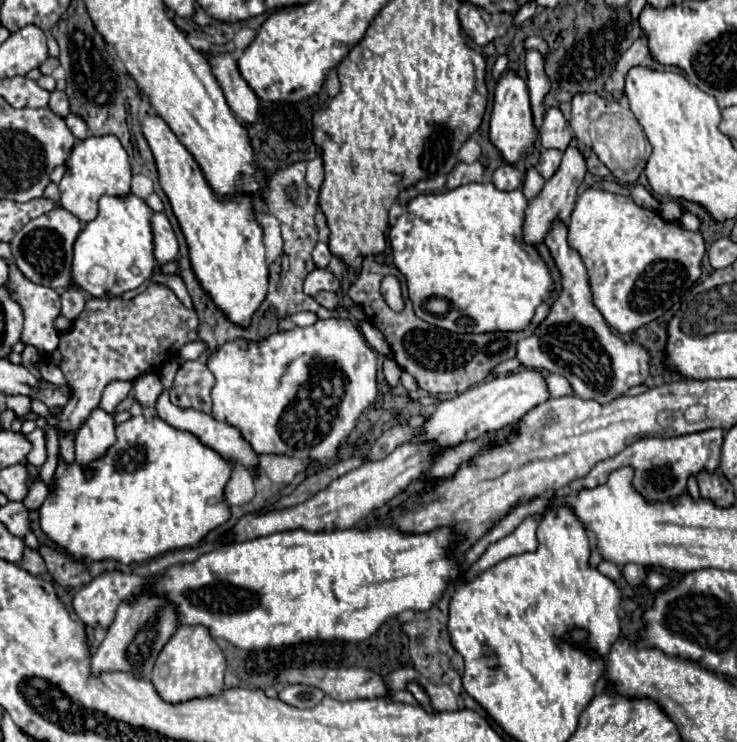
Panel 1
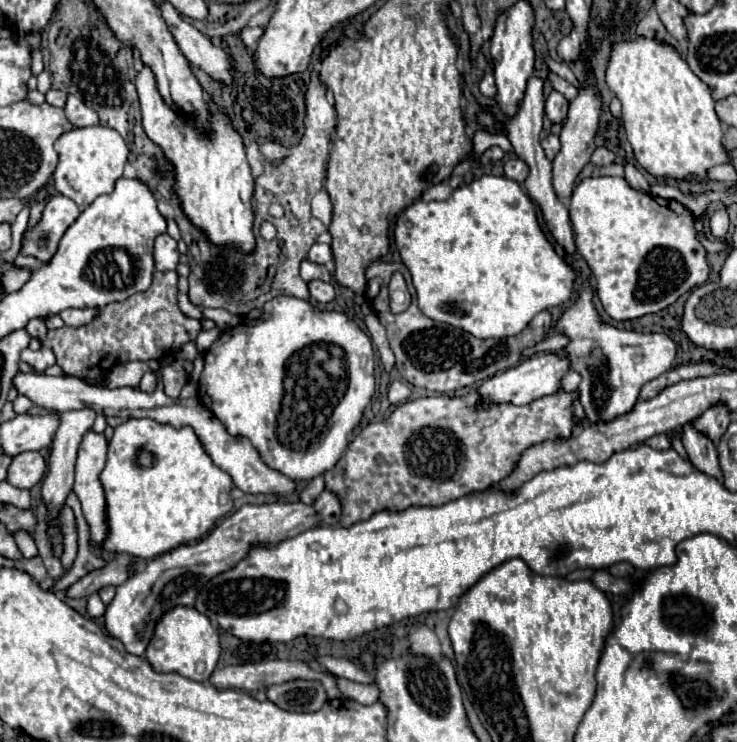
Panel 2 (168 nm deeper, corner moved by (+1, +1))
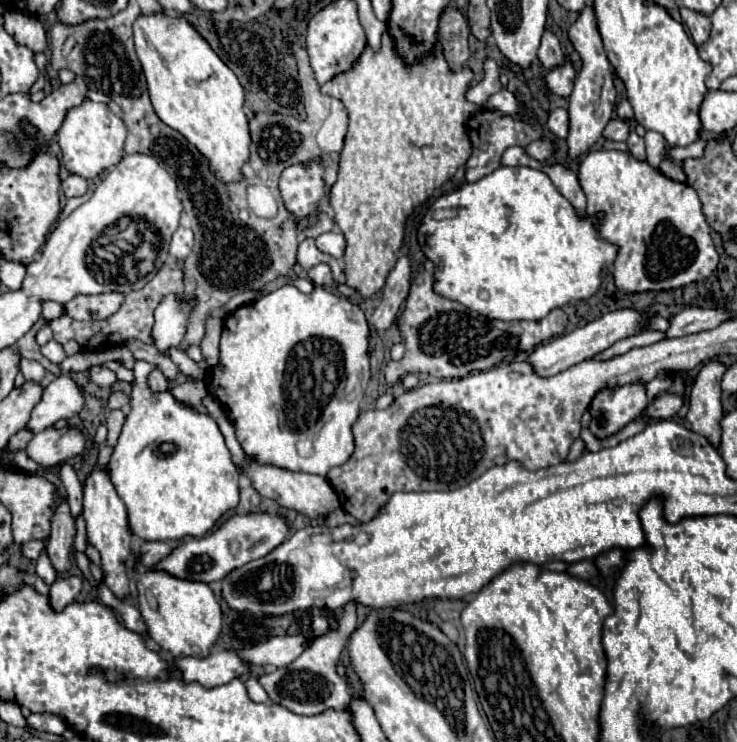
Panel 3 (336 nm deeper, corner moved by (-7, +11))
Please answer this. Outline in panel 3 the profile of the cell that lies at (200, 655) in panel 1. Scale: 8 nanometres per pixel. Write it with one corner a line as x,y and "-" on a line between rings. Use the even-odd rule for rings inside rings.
152,569
134,573
134,579
138,591
136,599
150,639
174,659
208,657
210,647
218,641
222,629
222,611
210,587
194,581
176,581
176,577

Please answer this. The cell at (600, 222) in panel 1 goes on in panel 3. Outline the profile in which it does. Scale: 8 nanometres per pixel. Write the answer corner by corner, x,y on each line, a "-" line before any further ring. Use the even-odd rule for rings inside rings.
590,151
582,163
580,163
580,169
578,169
578,181
580,181
580,187
582,191
586,193
588,197
588,213
592,217
592,223
598,231
598,237
616,245
618,247
618,255
614,259
614,285
620,293
624,295
630,295
630,293
646,293
646,291
672,291
672,289
678,289
678,287
684,287
688,283
694,283
694,281
702,281
702,279
708,279
716,267
718,267
718,253
716,253
716,247
714,247
714,241
710,237
710,225
706,223
706,217
704,217
704,211
702,211
702,201
698,197
698,193
686,185
686,183
678,183
678,181
672,181
668,179
666,175
658,173
656,169
652,169
648,163
644,161
636,161
630,153
622,153
622,151

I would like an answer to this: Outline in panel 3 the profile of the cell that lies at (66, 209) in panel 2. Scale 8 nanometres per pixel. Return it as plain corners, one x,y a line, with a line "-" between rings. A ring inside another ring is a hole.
70,175
70,177
66,177
66,179
62,181
62,191
64,191
64,195
66,195
68,199
84,195
86,189
88,189
86,179
82,179
82,177
78,177
78,175

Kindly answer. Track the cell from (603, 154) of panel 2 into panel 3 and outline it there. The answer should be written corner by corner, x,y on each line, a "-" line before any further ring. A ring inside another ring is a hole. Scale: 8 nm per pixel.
612,119
604,129
604,137
610,141
626,141
628,133
630,133
630,125
622,119

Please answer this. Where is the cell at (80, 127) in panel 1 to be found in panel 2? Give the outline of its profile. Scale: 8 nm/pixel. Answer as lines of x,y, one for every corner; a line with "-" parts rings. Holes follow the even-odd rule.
68,95
68,103
66,103
64,111
66,111
66,117
70,119
70,123
76,127
88,127
88,125
98,123
96,111
92,111
92,107
88,107
76,95

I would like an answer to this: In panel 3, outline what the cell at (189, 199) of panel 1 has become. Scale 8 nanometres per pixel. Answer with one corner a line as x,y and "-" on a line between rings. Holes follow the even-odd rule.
140,15
134,25
134,43
160,121
184,135
204,155
220,183
240,183
242,169
250,161
252,139
244,113
244,89
236,75
184,17

